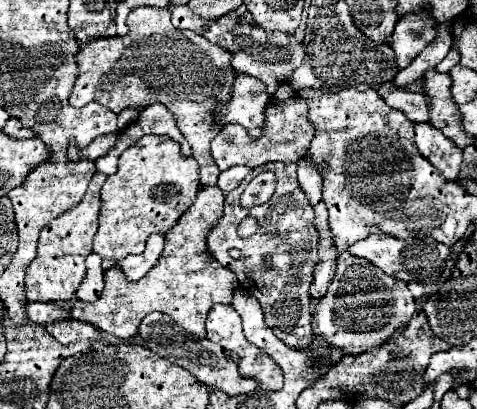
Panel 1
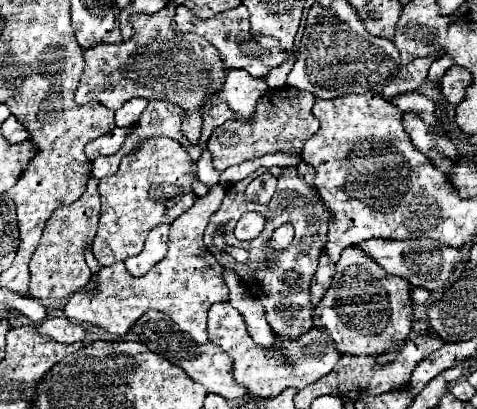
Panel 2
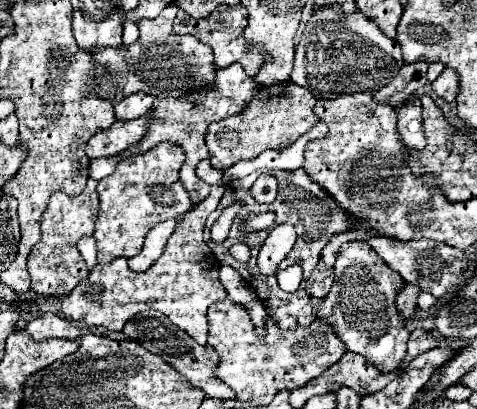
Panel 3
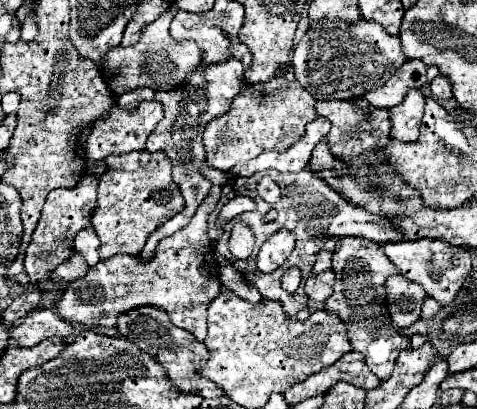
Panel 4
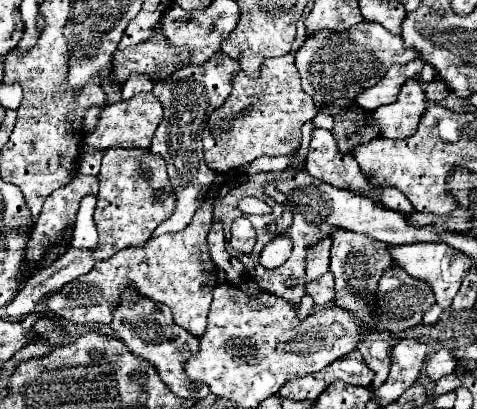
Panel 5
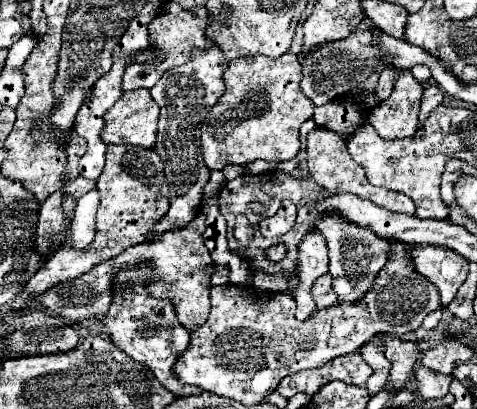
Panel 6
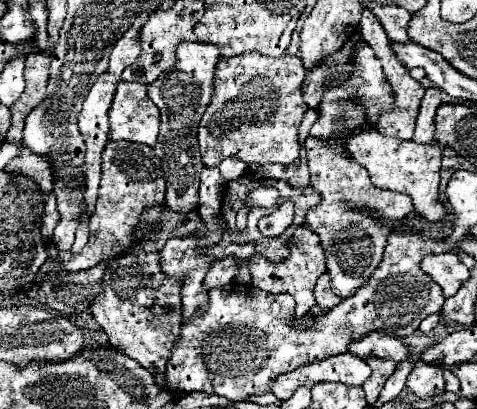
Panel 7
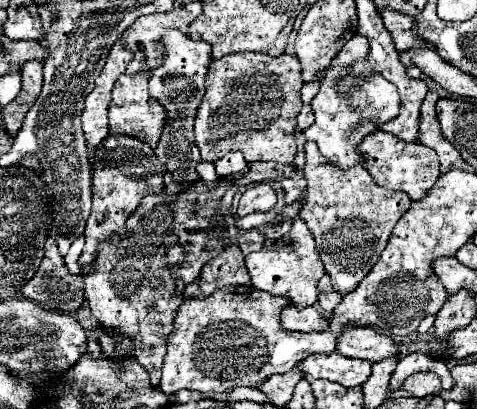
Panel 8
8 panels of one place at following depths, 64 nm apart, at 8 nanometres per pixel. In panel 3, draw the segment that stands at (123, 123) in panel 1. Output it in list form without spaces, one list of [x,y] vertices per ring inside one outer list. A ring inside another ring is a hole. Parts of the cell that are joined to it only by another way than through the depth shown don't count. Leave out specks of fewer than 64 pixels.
[[[134,94],[134,96],[128,96],[128,98],[124,98],[120,104],[116,104],[116,120],[122,120],[122,122],[126,122],[126,120],[134,120],[134,118],[140,118],[140,116],[144,116],[148,110],[150,110],[150,106],[152,106],[152,96],[148,96],[148,94]]]

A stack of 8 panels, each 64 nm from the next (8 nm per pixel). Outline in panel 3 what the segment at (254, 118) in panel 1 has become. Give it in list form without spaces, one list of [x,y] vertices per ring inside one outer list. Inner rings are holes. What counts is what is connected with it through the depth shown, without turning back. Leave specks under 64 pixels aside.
[[[232,64],[228,68],[220,68],[216,70],[216,82],[210,86],[210,88],[200,88],[196,92],[190,94],[190,98],[186,100],[172,100],[172,98],[166,98],[166,100],[154,100],[152,108],[150,108],[150,116],[152,116],[152,126],[148,126],[148,134],[144,134],[144,140],[140,140],[140,144],[134,144],[132,148],[128,148],[128,152],[122,152],[118,158],[116,156],[110,156],[110,158],[100,158],[100,160],[94,160],[90,164],[90,178],[94,180],[102,180],[104,176],[112,174],[116,164],[120,162],[120,158],[124,156],[130,156],[130,154],[140,154],[140,152],[146,152],[150,148],[154,148],[158,142],[164,142],[164,140],[170,140],[174,144],[178,144],[184,152],[186,152],[186,164],[182,166],[182,172],[180,172],[180,182],[184,184],[184,188],[188,190],[190,198],[194,204],[198,204],[200,200],[204,200],[208,194],[210,194],[210,186],[204,184],[198,176],[196,176],[196,164],[204,158],[208,158],[208,148],[204,144],[204,136],[206,136],[206,130],[212,122],[220,122],[228,116],[234,116],[234,114],[240,114],[244,112],[244,108],[248,106],[248,100],[252,100],[254,92],[260,90],[260,84],[256,84],[240,64]]]

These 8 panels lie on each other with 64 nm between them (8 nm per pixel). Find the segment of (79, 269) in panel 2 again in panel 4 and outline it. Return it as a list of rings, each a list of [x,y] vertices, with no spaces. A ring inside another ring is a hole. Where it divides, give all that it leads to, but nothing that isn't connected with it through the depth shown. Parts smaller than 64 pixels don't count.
[[[86,174],[82,178],[82,182],[68,190],[68,188],[58,188],[52,190],[46,198],[42,216],[38,220],[34,238],[28,246],[26,258],[24,258],[24,268],[30,276],[30,284],[42,288],[42,290],[56,290],[56,292],[64,292],[68,286],[60,286],[60,284],[52,284],[52,272],[56,270],[56,266],[64,264],[64,260],[68,260],[74,254],[74,238],[76,234],[90,226],[90,216],[96,208],[96,188],[98,188],[98,178]]]

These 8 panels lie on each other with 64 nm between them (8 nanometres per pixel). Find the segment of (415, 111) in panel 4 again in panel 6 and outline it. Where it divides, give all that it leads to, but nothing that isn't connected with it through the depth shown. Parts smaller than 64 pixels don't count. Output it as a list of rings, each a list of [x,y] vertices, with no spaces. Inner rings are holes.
[[[408,70],[398,72],[396,86],[388,102],[378,104],[368,114],[370,124],[382,138],[392,140],[416,134],[422,90],[422,84]]]

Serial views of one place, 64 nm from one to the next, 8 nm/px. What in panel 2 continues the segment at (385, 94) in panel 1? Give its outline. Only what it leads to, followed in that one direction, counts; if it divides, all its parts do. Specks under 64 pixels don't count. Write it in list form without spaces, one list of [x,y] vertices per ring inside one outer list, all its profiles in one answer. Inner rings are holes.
[[[412,92],[412,94],[404,94],[404,96],[396,96],[390,100],[394,106],[398,106],[404,112],[416,112],[416,116],[420,116],[428,126],[432,126],[438,134],[444,134],[442,128],[438,128],[438,120],[434,114],[434,102],[430,98],[426,98],[424,94]]]

